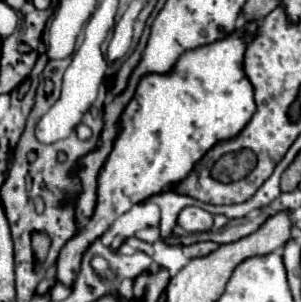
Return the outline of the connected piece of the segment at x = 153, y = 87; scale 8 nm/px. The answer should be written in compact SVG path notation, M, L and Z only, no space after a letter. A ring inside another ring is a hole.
M250 22L224 40L188 50L178 58L172 74L142 76L132 100L120 116L120 130L112 152L100 168L94 214L88 224L66 242L58 256L58 282L74 284L84 252L114 224L116 218L134 204L182 182L210 148L238 136L250 122L256 112L254 86L244 74L242 58L246 42L254 32L256 24Z

